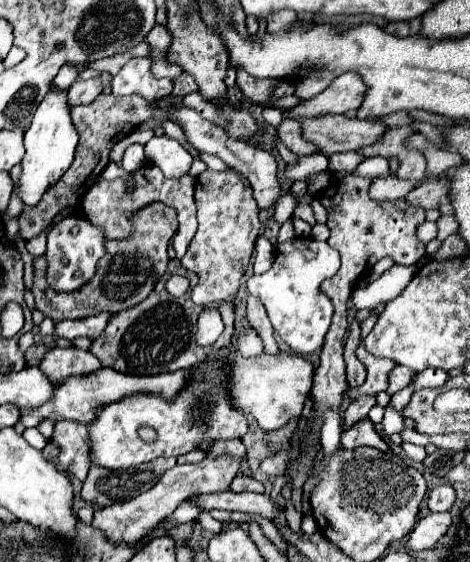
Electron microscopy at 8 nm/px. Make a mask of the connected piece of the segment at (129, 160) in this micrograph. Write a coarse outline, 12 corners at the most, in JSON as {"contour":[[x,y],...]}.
{"contour":[[135,143],[126,149],[122,165],[132,173],[142,166],[144,146]]}

